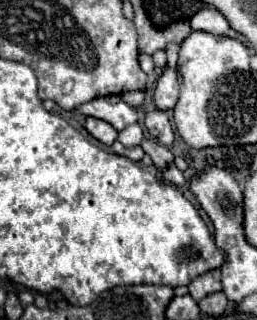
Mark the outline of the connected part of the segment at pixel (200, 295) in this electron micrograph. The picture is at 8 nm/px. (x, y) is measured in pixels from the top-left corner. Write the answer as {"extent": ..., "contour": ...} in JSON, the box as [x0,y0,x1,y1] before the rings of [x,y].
{"extent":[189,270,221,302],"contour":[[[209,270],[201,276],[197,276],[195,280],[189,282],[189,294],[195,302],[203,300],[207,294],[213,294],[213,292],[219,292],[221,290],[221,272],[219,270]]]}

